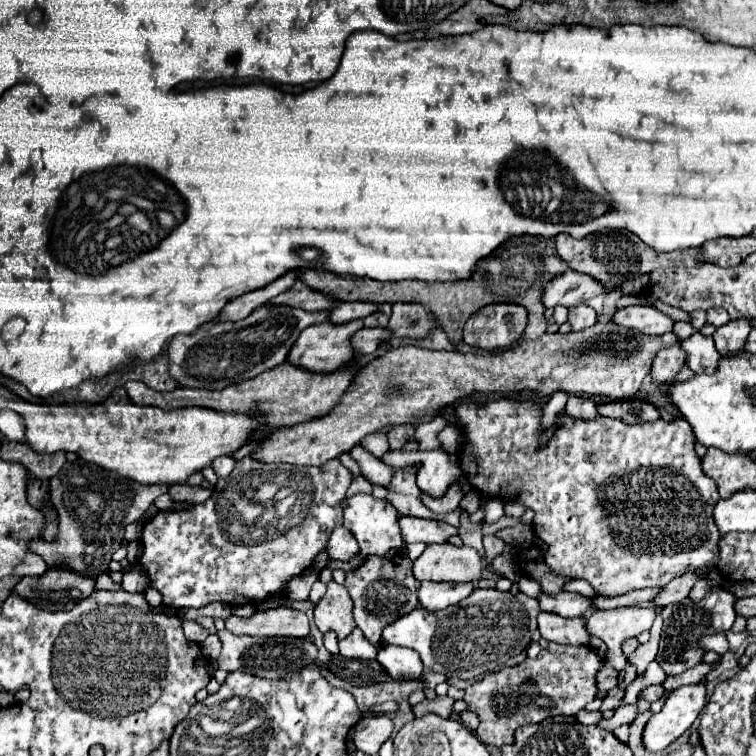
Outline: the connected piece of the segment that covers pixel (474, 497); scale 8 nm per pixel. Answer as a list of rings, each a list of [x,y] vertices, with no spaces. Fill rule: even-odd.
[[[473,490],[465,493],[464,497],[460,502],[460,507],[465,509],[470,515],[475,513],[479,509],[480,497],[477,492]]]

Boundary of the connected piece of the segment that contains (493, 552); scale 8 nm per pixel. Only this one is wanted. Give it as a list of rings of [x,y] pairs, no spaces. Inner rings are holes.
[[[485,535],[483,536],[483,546],[485,548],[485,560],[487,562],[486,569],[490,572],[498,571],[493,567],[492,560],[497,556],[503,553],[505,542],[500,538],[497,538],[495,535]]]

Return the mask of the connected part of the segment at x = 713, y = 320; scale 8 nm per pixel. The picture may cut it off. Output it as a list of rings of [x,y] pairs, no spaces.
[[[709,308],[707,310],[707,322],[713,324],[713,326],[723,326],[727,324],[727,312],[725,310],[719,310],[719,308]]]

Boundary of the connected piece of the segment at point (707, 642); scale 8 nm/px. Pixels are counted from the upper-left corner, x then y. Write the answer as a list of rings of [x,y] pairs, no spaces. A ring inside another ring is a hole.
[[[711,634],[711,636],[701,636],[699,638],[699,648],[703,650],[715,650],[717,654],[725,654],[729,644],[727,644],[727,638],[725,634]]]

